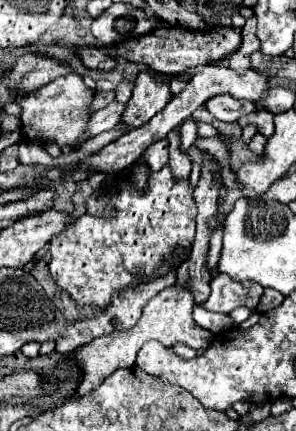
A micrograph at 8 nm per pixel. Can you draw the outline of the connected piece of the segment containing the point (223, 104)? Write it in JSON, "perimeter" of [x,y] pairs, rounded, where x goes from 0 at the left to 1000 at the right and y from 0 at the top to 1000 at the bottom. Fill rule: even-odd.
{"perimeter":[[[730,220],[716,230],[703,230],[696,239],[696,253],[743,281],[764,281],[764,285],[791,285],[804,281],[811,271],[838,267],[838,262],[858,262],[865,258],[865,239],[838,234],[838,230],[791,230],[784,220]]]}

